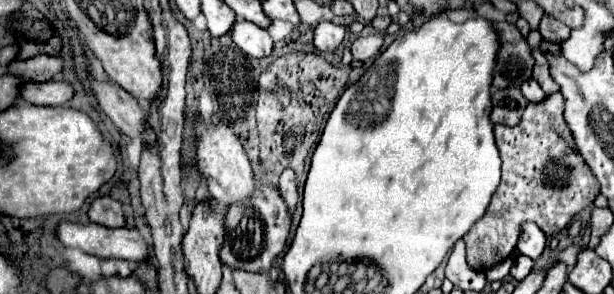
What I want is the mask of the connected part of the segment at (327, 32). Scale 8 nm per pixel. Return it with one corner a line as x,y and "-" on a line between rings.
319,22
313,32
315,48
321,52
337,50
337,46
343,42
343,38
345,38
345,26
337,26
333,22

